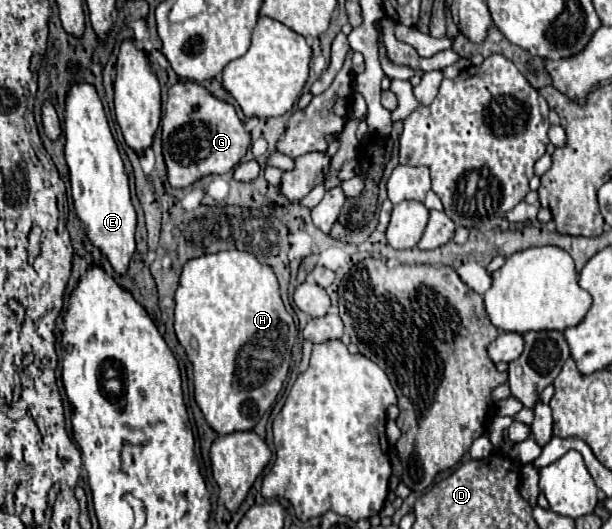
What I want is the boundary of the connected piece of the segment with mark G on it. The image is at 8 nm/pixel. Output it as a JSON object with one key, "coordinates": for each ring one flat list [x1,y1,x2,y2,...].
{"coordinates":[[177,82,169,88,163,116,163,156,169,170,169,182,185,188,207,174,225,174,245,156,251,134,243,128,233,104,215,98,197,82]]}

